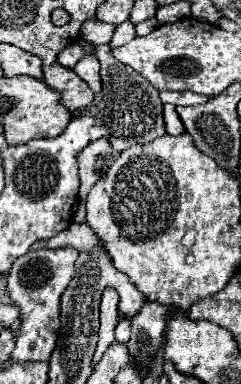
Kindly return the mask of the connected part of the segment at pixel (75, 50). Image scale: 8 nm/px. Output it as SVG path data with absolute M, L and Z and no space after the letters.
M77 44L67 46L61 51L61 54L57 56L59 64L71 69L73 69L79 58L81 58L81 46L77 46Z

